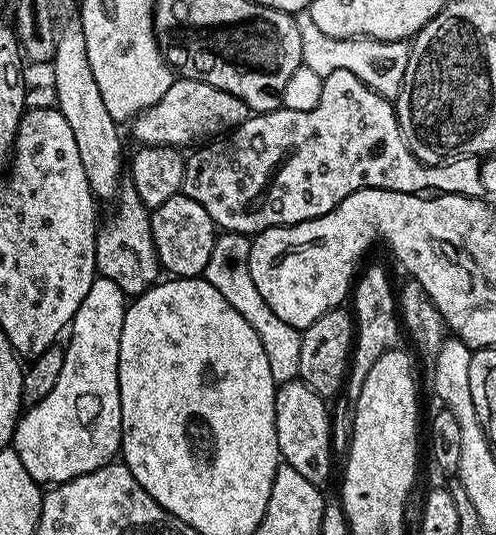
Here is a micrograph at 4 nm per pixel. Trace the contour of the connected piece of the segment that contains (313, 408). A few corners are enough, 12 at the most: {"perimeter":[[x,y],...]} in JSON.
{"perimeter":[[282,382],[275,428],[284,465],[324,487],[331,410],[306,382]]}

